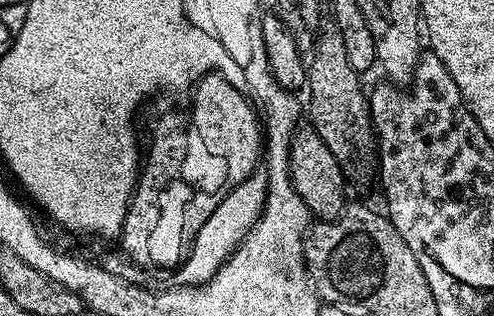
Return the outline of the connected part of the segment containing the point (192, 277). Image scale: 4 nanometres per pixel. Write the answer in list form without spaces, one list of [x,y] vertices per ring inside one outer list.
[[[255,174],[241,185],[240,194],[227,194],[222,197],[216,210],[212,210],[212,218],[196,234],[193,244],[184,263],[177,269],[177,283],[182,286],[201,286],[213,278],[214,273],[230,259],[230,254],[237,250],[239,244],[246,239],[258,217],[262,215],[260,200],[266,200],[266,176]]]

